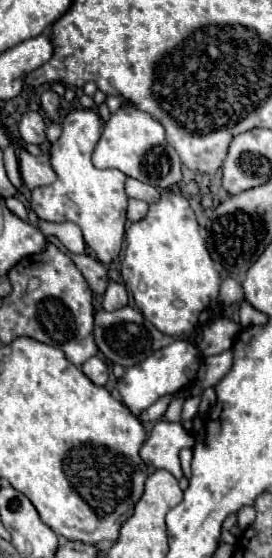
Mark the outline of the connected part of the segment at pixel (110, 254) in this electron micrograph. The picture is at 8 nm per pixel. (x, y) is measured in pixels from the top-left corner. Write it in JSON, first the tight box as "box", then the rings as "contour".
{"box":[31,110,127,264],"contour":[[[71,110],[63,120],[63,134],[53,144],[49,162],[57,174],[51,186],[35,188],[31,192],[31,210],[47,222],[77,222],[83,230],[89,254],[99,262],[109,264],[119,256],[125,238],[125,180],[127,176],[119,170],[99,170],[91,162],[91,154],[101,136],[101,118],[93,110]]]}

